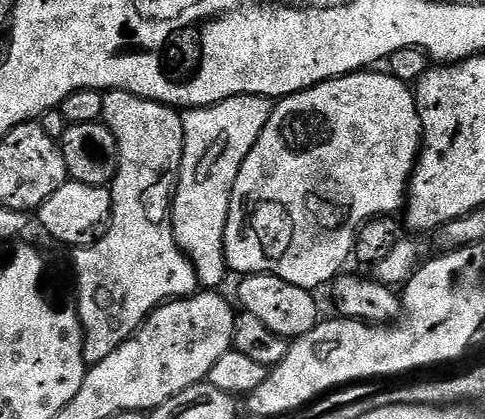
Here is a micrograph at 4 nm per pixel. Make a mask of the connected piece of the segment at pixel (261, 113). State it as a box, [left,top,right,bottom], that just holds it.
[172,94,271,291]

